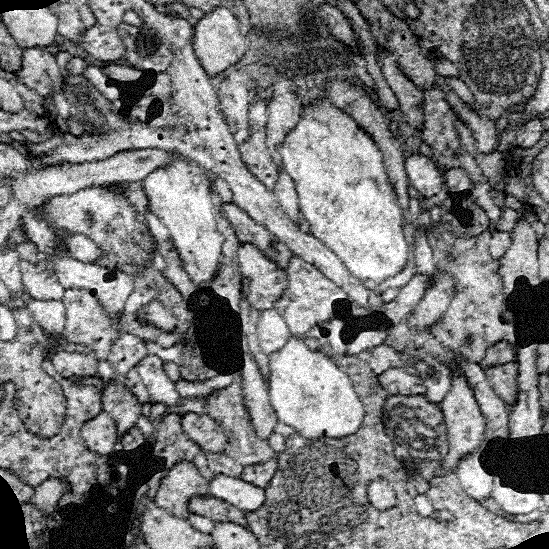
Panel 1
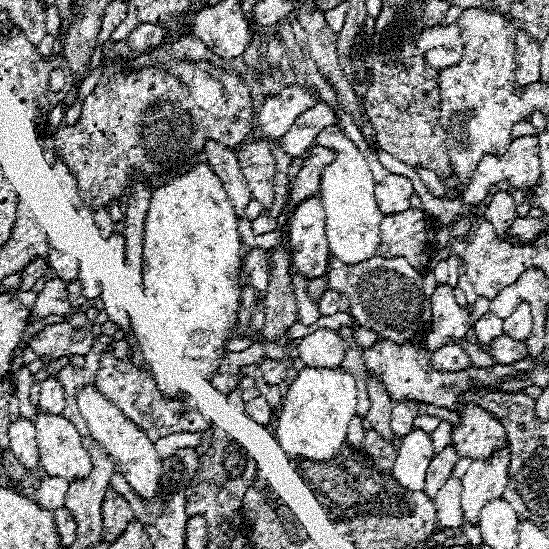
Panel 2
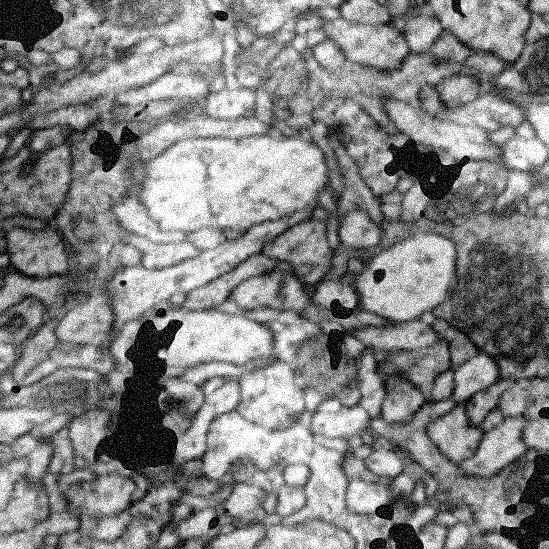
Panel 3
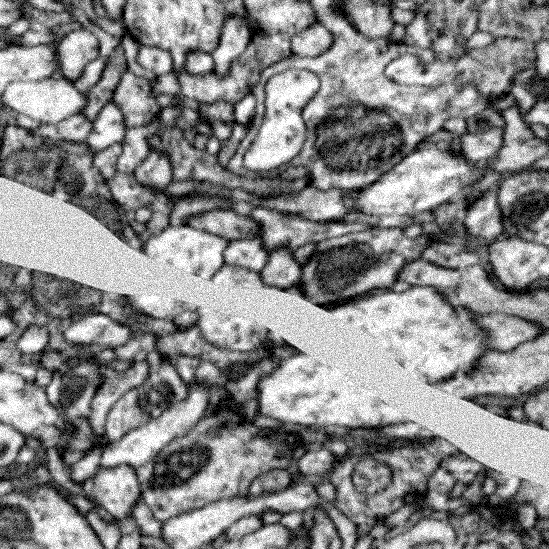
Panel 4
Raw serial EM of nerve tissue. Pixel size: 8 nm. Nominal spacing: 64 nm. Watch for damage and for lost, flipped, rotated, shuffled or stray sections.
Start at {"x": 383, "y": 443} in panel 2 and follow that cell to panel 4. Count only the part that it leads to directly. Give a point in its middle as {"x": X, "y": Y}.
{"x": 105, "y": 162}

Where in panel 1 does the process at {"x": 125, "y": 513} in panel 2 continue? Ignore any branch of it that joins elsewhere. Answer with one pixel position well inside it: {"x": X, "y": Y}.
{"x": 502, "y": 378}

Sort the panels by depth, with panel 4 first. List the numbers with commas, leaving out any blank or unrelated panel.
4, 1, 3, 2

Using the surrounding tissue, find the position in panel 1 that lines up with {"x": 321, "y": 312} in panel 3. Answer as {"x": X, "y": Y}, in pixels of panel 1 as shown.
{"x": 255, "y": 331}

